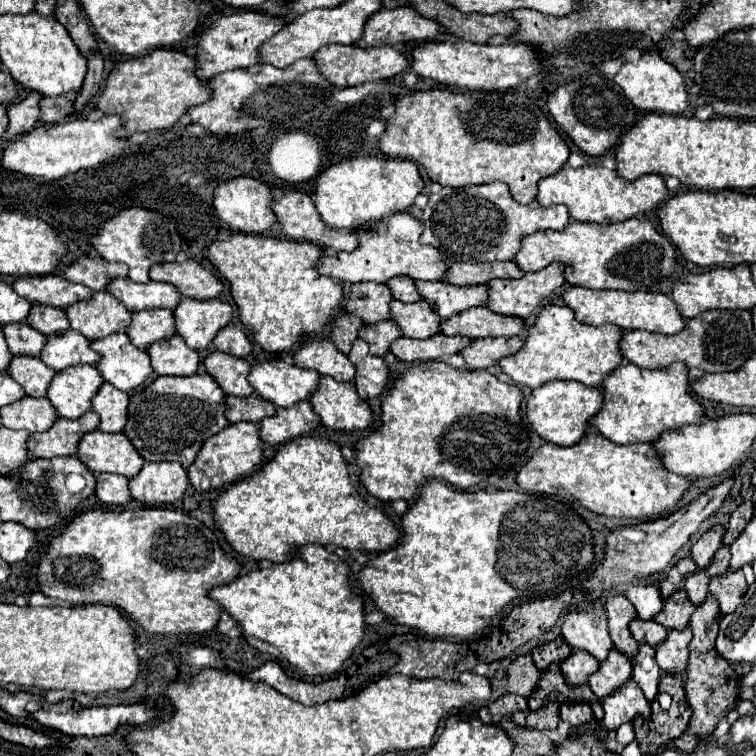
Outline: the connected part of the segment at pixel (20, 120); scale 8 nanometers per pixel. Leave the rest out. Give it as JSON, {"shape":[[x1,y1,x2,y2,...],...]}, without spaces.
{"shape":[[31,92,27,98,23,98,17,104,9,106,9,128,5,132,5,138,15,138,23,132,29,132,39,122,39,92]]}

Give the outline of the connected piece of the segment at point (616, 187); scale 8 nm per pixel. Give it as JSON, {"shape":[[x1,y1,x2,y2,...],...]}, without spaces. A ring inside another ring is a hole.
{"shape":[[563,166,561,172,551,174,543,178,537,190,537,202,541,206,553,206,553,204,563,204,569,208,569,216,579,222,595,222,595,224,611,224,611,222,621,222,627,218,633,218,643,212,655,210,665,198,667,198,667,188,663,182,663,176,659,174,647,174,641,176,633,182,617,176,617,172,607,170,603,166,581,166,581,168,571,168]]}

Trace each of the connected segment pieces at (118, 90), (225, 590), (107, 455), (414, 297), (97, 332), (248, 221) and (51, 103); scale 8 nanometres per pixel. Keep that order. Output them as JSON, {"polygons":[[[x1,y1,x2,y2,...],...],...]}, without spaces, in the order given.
{"polygons":[[[153,50,145,56,125,60,111,70,103,94,95,100,95,108,103,114,121,116,123,128,117,136,171,128,187,108,209,98,209,88,205,88,205,80,195,76,193,64,191,56,175,50]],[[307,544,305,548,299,548,293,560,237,576,233,582,209,590,209,598,237,620,249,646,271,654,279,662,289,664,293,670,305,676,323,676,333,674,349,658,365,630,363,602,361,596,351,590,347,574,347,564,341,562,333,552,327,552,317,544]],[[93,430,79,440,77,456,91,472,113,472,125,478,137,476,145,464,125,434,105,434,101,430]],[[395,276,393,280,387,282,387,286,391,288,391,296,395,300,401,300,401,302,417,302,417,300,421,300,421,296,415,290,415,282,411,278,407,278,407,276]],[[93,292,89,300,81,300,65,308,69,326,89,340,105,338,115,332,125,332,131,322,131,312,109,292]],[[239,176,239,178,225,180,213,192,213,206,215,206,217,218,223,224,227,224,231,230,243,232,243,234,261,234,269,226,275,224,271,200,273,198,269,194,269,188,251,176]],[[69,92,69,96,43,96,41,100,41,122,59,122,61,118,73,114,73,104,79,92]]]}

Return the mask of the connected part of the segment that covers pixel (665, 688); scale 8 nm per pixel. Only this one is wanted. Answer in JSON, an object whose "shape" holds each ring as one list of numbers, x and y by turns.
{"shape":[[661,674,659,680,659,692,655,696,655,700,651,702,651,716,649,720,641,720,641,716,637,716,637,720,633,720,635,726,635,734,639,740,639,746,643,750,643,754,655,754,657,750,661,750,665,744,669,744,673,738,681,736,683,730,687,728,691,718,691,708,685,700,685,690,683,690,683,676,681,674]]}

